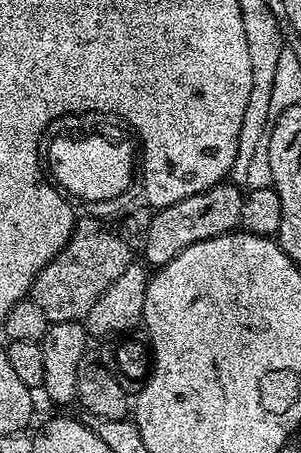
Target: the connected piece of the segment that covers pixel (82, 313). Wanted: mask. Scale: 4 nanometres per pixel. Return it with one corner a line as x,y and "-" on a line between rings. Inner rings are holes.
87,214
83,218
74,221
70,240
37,274
29,293
30,300
41,306
48,324
86,321
97,298
101,298
133,262
130,246
117,233
110,232
100,217

